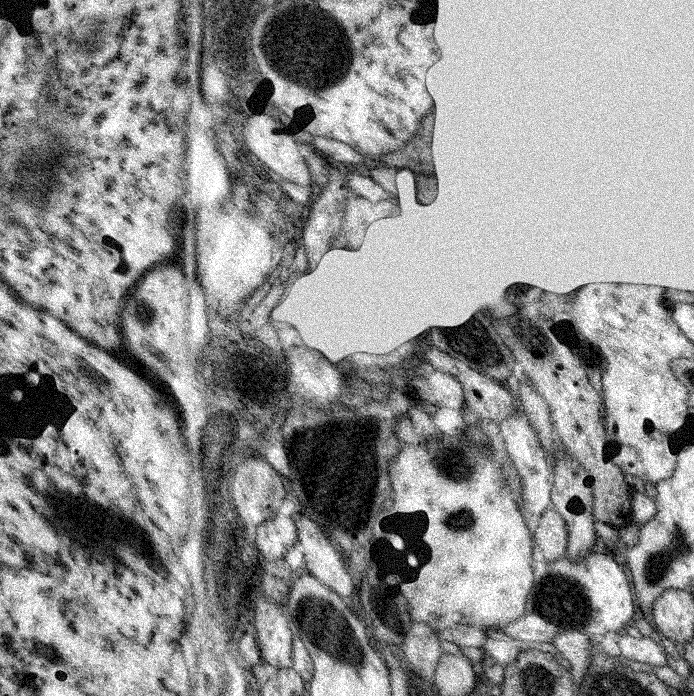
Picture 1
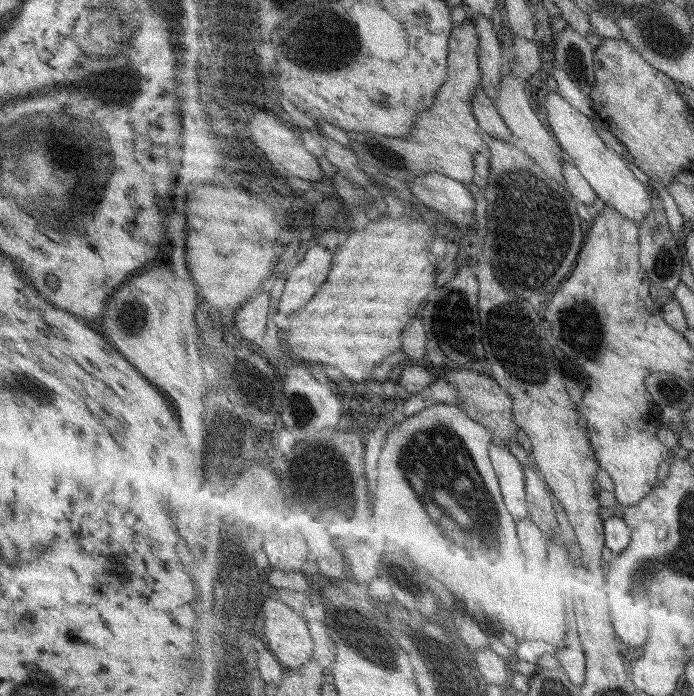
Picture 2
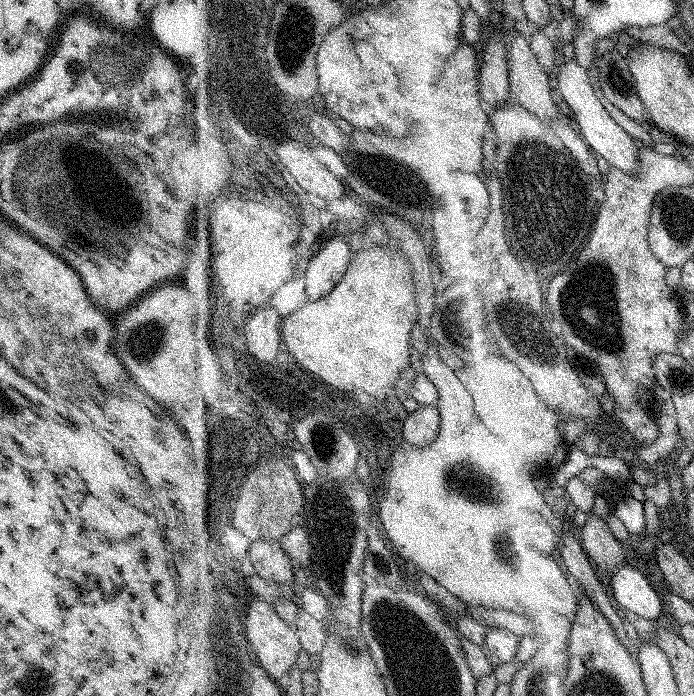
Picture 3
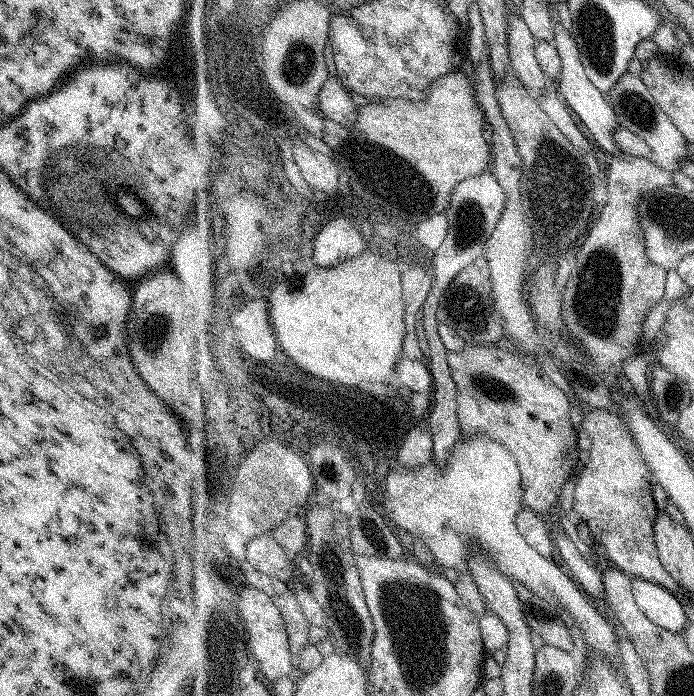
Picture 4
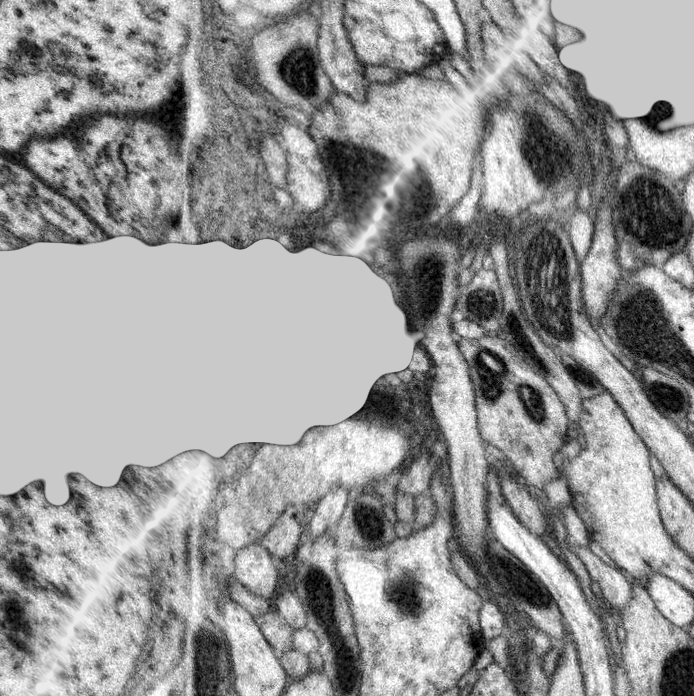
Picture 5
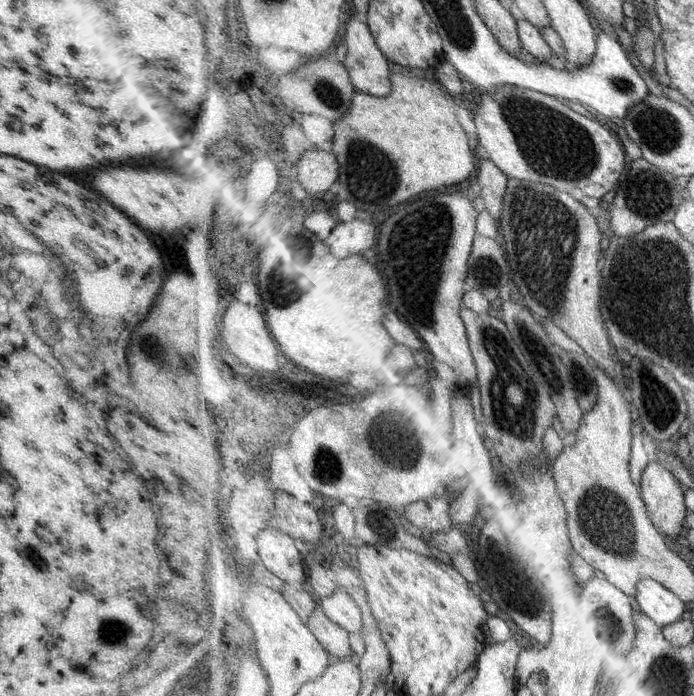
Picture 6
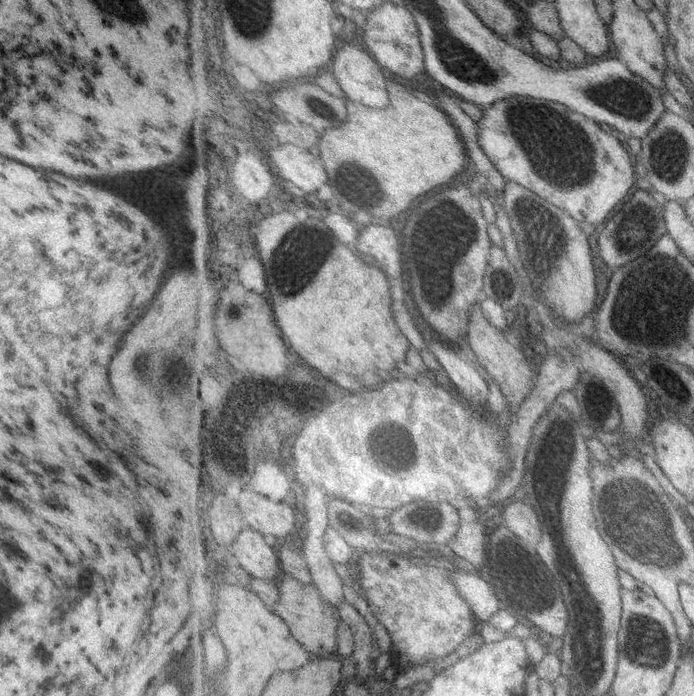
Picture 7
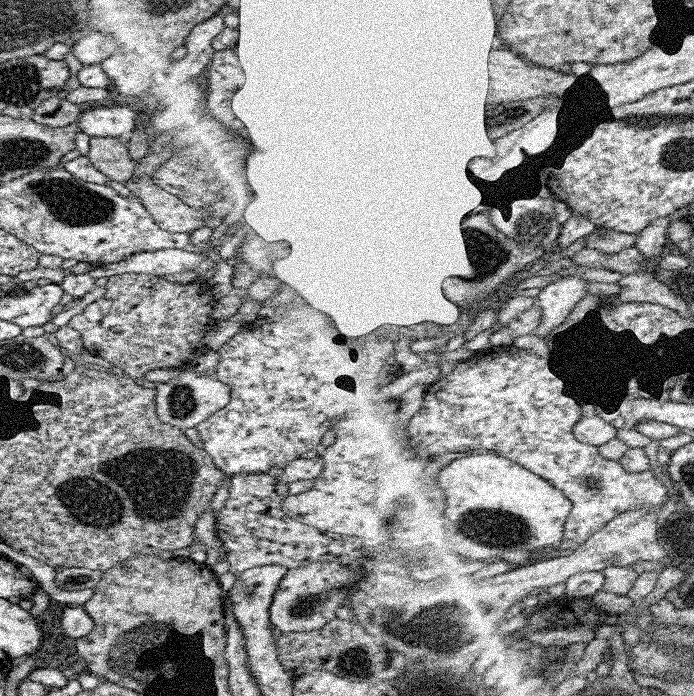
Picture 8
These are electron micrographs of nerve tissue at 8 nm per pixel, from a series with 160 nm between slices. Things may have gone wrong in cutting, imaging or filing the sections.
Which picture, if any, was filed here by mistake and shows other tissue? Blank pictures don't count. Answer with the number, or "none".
8

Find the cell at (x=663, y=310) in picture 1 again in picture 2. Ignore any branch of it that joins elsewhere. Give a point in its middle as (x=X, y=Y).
(x=604, y=316)

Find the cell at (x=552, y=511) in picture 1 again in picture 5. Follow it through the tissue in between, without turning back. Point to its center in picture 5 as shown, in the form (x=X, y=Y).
(x=528, y=511)

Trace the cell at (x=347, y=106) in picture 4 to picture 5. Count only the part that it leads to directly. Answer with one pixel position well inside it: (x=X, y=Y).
(x=338, y=56)

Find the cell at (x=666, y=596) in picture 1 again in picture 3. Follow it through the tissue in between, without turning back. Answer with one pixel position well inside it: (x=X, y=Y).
(x=680, y=575)

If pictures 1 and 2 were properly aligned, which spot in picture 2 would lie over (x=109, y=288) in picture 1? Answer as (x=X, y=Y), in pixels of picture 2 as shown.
(x=98, y=287)

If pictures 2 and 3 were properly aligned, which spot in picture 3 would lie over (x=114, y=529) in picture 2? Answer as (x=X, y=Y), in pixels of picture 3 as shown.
(x=99, y=532)

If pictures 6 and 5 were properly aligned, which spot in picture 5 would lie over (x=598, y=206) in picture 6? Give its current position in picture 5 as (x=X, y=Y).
(x=591, y=229)

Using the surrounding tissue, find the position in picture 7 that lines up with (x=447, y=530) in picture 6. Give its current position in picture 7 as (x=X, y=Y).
(x=446, y=527)

